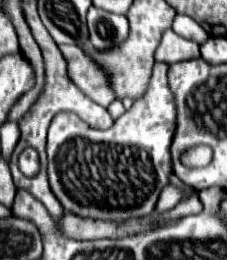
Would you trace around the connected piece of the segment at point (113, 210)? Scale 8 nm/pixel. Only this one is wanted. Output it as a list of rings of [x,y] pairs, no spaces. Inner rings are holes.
[[[155,63],[151,79],[147,83],[147,91],[143,97],[133,101],[133,107],[127,109],[113,127],[101,131],[89,127],[75,113],[59,113],[51,121],[47,135],[47,157],[49,157],[49,183],[55,197],[61,201],[65,211],[73,211],[73,215],[85,219],[107,219],[107,221],[127,221],[137,217],[147,217],[153,213],[161,189],[167,187],[169,177],[173,173],[171,167],[171,141],[175,133],[177,107],[175,97],[167,81],[167,63]]]

